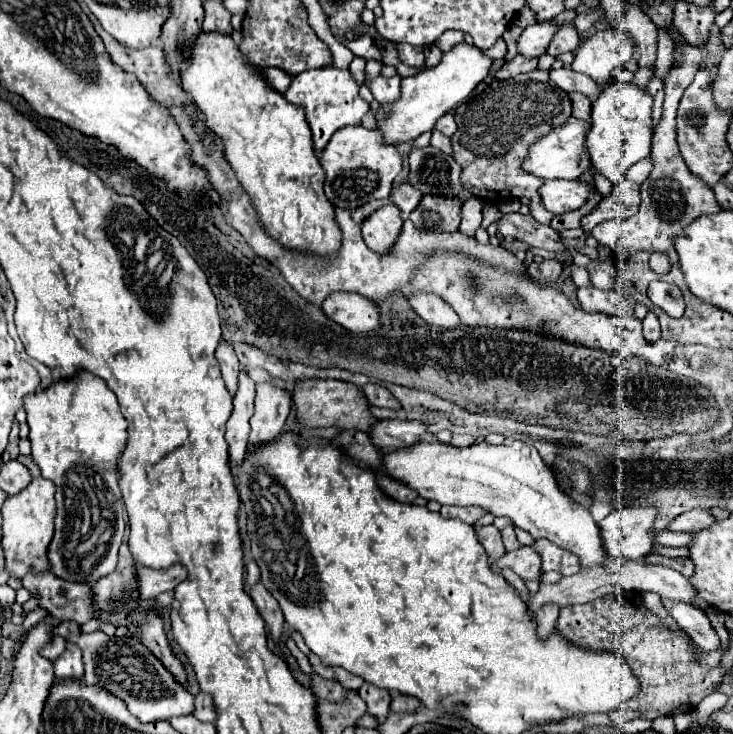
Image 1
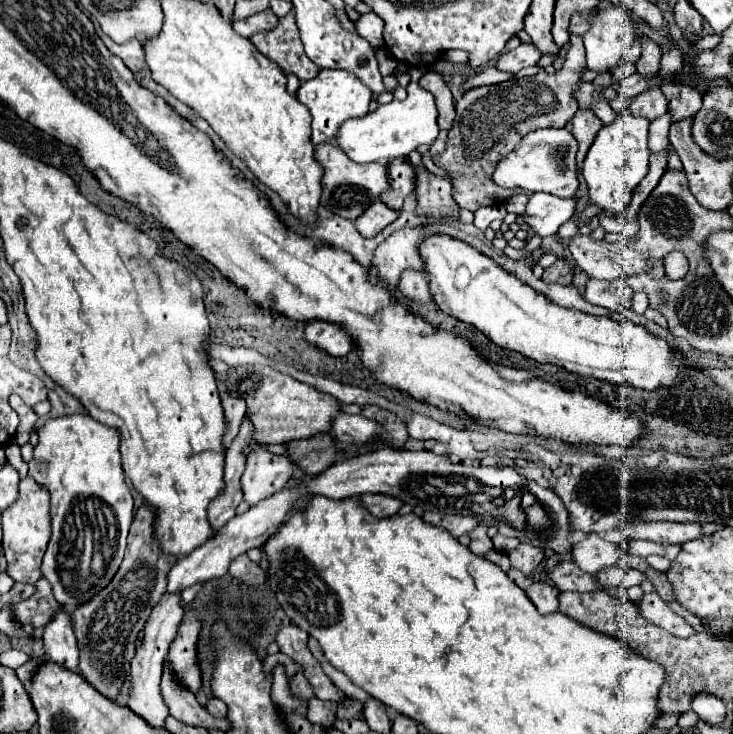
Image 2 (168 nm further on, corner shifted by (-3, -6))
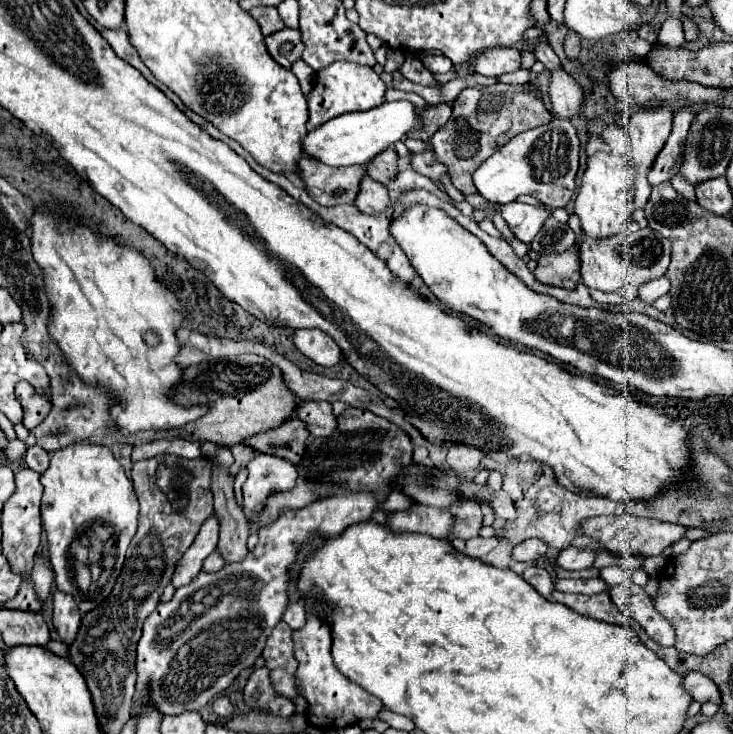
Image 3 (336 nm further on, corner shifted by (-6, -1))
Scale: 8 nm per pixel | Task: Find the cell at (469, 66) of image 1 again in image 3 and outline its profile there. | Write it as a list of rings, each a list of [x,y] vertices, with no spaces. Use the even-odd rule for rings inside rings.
[[[392,101],[382,103],[368,111],[356,111],[356,113],[344,113],[324,125],[320,125],[316,131],[312,129],[304,137],[304,151],[316,159],[320,159],[326,165],[342,167],[342,165],[368,165],[376,155],[386,151],[388,147],[394,147],[396,141],[402,141],[406,133],[412,129],[422,129],[424,123],[420,119],[420,113],[416,111],[416,105],[410,101]]]

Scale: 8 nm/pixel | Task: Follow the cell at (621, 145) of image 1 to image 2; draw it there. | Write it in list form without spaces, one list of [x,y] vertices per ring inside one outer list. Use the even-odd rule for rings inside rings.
[[[625,112],[617,116],[609,126],[603,126],[597,132],[595,142],[591,144],[583,160],[583,178],[589,190],[589,202],[599,206],[601,212],[611,212],[615,216],[625,214],[635,186],[645,178],[649,170],[649,148],[647,148],[649,120]]]

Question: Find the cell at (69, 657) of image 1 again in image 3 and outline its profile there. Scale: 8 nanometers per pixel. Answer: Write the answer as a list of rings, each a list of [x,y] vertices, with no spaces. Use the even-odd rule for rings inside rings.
[[[56,591],[54,593],[54,613],[52,613],[52,623],[54,629],[58,633],[58,637],[62,639],[62,643],[66,643],[68,647],[72,645],[72,641],[76,639],[78,627],[80,627],[80,609],[78,605],[72,601],[72,597],[68,597],[66,593]]]

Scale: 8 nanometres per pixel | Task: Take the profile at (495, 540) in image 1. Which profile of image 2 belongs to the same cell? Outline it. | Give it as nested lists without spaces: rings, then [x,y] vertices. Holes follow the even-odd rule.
[[[485,524],[475,526],[473,532],[469,532],[469,538],[471,538],[471,542],[469,542],[469,550],[471,550],[473,554],[483,556],[487,550],[493,548],[491,538],[487,536],[487,526],[485,526]]]

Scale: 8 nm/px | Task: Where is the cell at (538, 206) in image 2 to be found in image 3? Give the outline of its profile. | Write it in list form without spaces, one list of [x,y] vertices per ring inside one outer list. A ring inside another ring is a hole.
[[[512,201],[500,209],[500,215],[514,231],[516,239],[520,239],[522,243],[530,243],[542,229],[544,221],[550,217],[550,209],[546,205],[526,205],[520,201]]]

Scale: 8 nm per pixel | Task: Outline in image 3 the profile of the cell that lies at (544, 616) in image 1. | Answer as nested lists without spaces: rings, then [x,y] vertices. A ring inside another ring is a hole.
[[[528,567],[522,575],[526,579],[526,583],[530,583],[542,597],[550,599],[552,597],[552,591],[554,591],[554,583],[550,579],[550,573],[546,569],[540,569],[540,567]]]

